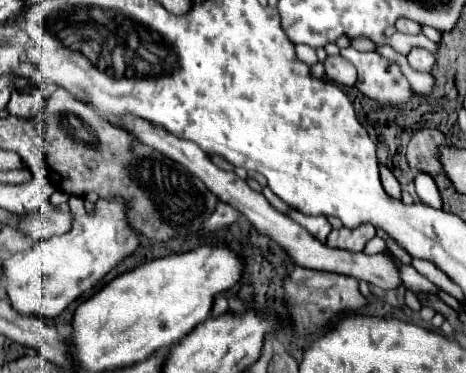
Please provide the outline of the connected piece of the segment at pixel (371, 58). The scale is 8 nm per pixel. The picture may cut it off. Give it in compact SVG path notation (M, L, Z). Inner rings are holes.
M348 46L342 48L340 54L356 66L358 80L354 86L364 96L390 104L400 104L412 98L412 88L400 68L378 52L358 52Z

